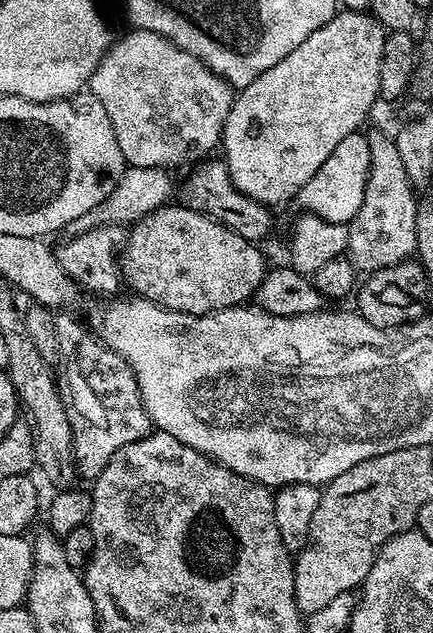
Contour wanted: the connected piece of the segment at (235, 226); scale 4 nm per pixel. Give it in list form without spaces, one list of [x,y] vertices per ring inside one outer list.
[[[220,159],[208,160],[201,162],[206,164],[199,165],[197,172],[191,173],[182,184],[179,184],[180,203],[227,226],[232,232],[239,234],[239,238],[247,238],[252,244],[260,245],[261,240],[267,239],[269,231],[273,228],[273,216],[269,213],[272,212],[270,205],[255,202],[255,198],[247,198],[247,194],[238,190],[235,182],[231,182],[229,171]]]

